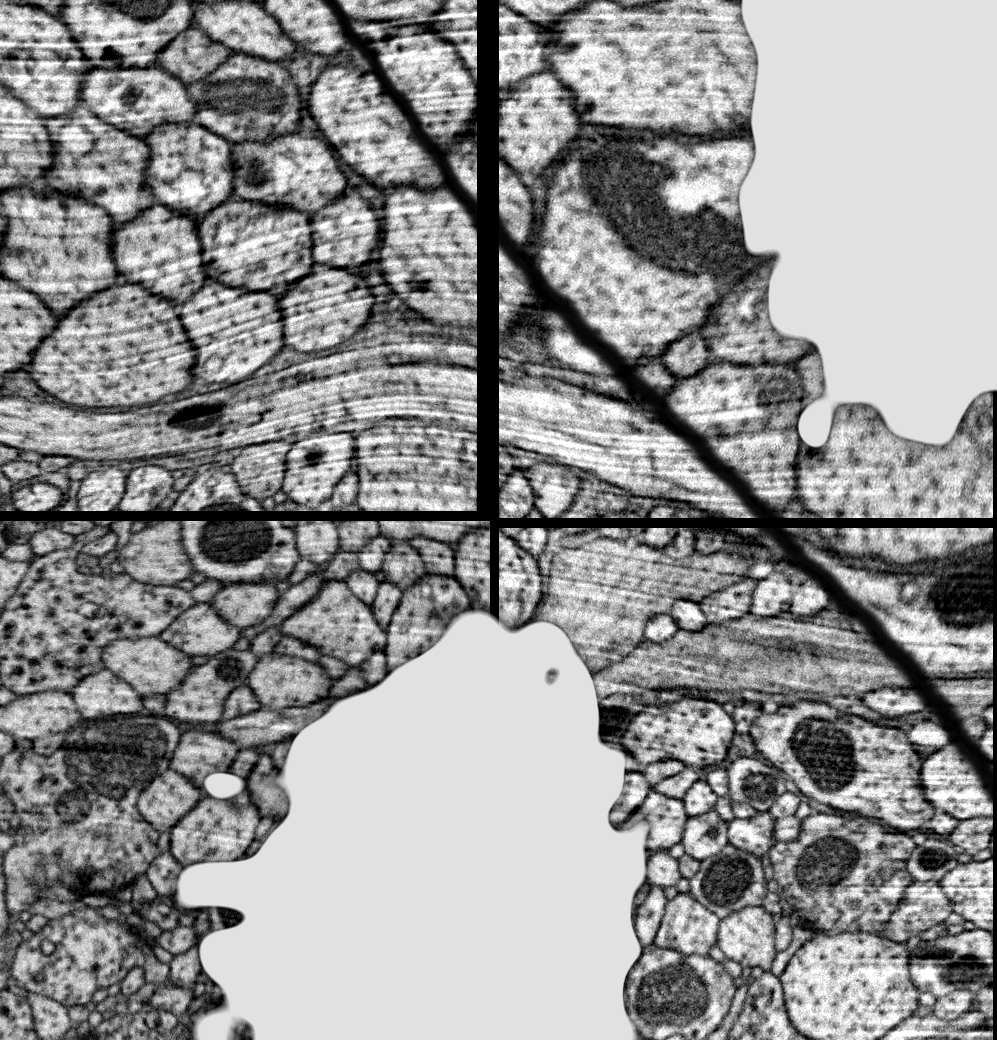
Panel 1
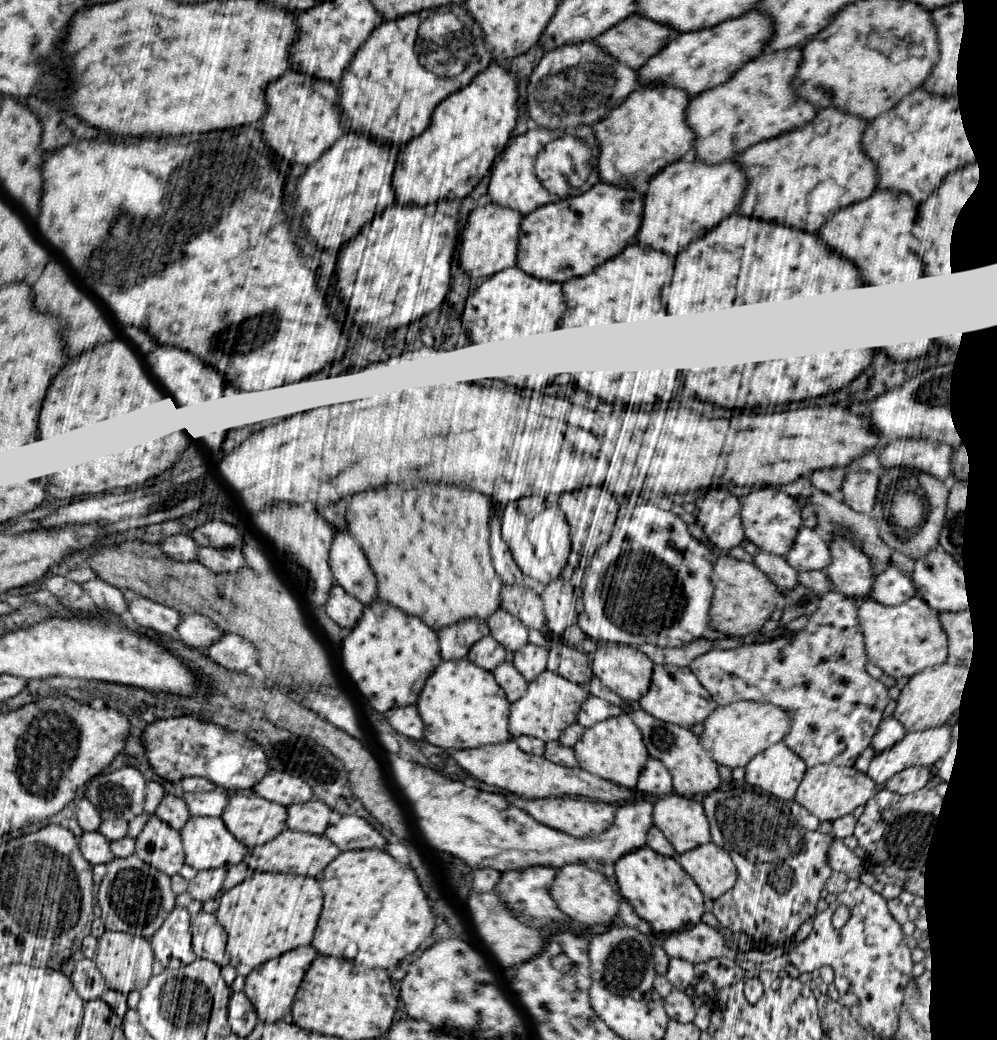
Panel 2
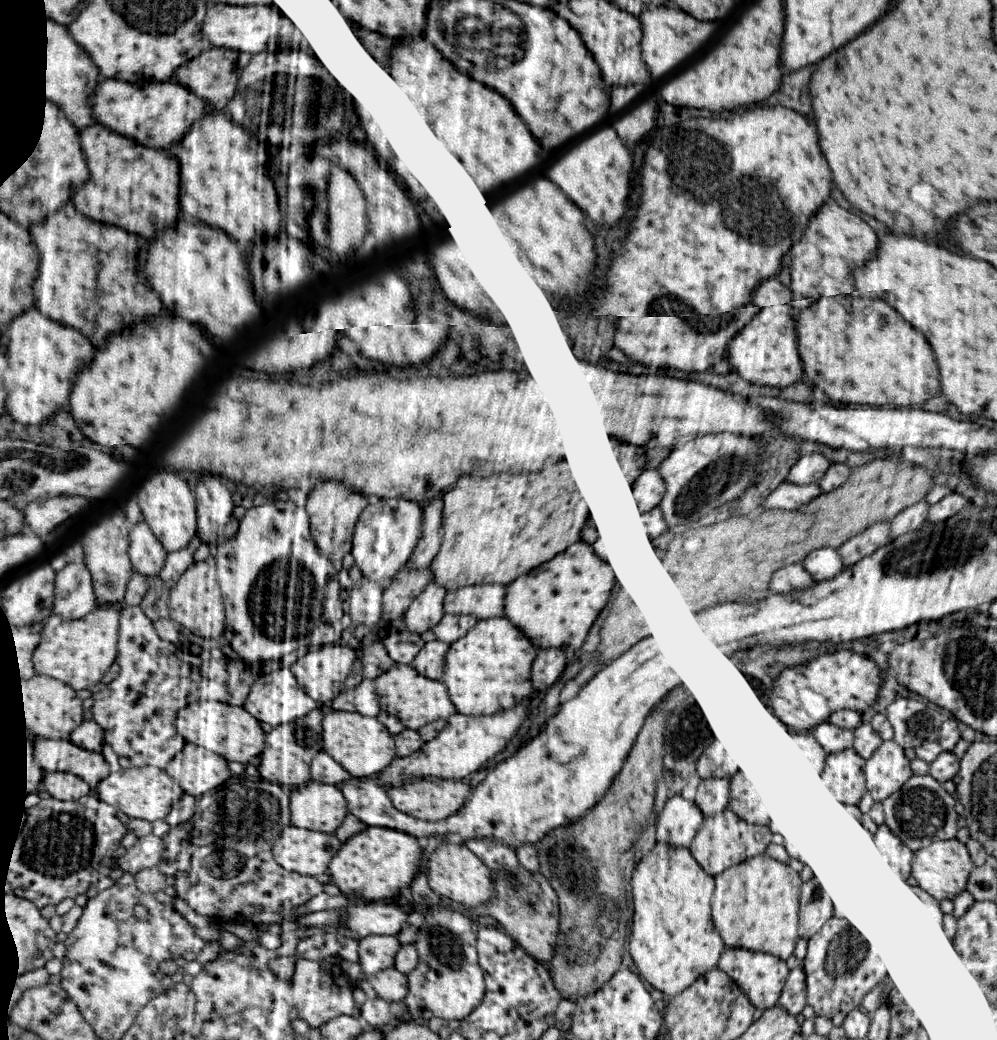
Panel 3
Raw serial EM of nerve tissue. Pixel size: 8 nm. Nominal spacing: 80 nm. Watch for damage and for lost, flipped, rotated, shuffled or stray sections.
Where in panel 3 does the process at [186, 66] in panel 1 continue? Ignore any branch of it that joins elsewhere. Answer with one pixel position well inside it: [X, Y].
[217, 73]

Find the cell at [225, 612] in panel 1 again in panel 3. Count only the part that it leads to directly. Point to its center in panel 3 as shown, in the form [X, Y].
[321, 674]

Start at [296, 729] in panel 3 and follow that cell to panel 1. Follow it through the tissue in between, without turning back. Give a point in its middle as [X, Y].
[200, 702]

